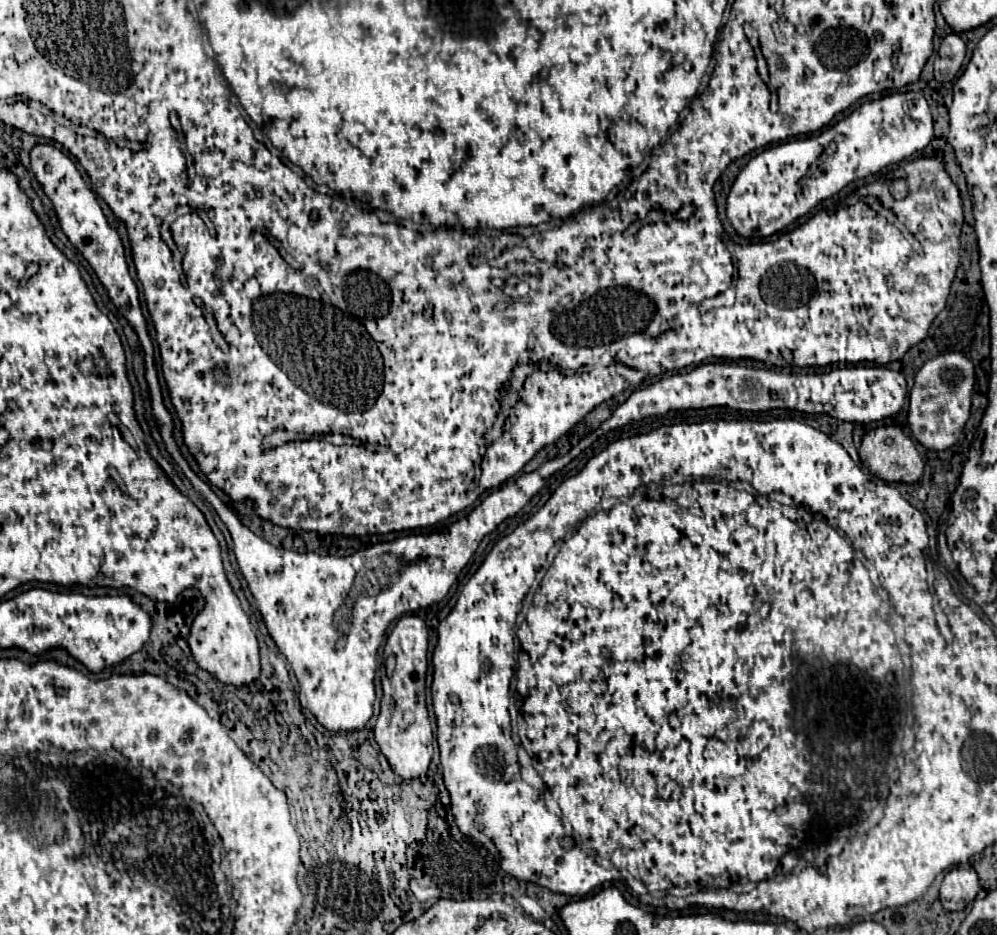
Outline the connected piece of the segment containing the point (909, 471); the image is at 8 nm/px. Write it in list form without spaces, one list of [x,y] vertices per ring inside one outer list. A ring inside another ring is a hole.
[[[876,427],[868,431],[862,439],[862,445],[858,449],[860,461],[880,479],[888,483],[916,483],[922,477],[922,459],[914,443],[910,441],[908,435],[900,427]]]

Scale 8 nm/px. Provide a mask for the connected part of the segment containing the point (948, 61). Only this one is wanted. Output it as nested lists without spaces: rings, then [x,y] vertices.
[[[952,33],[942,39],[938,55],[934,59],[934,77],[938,83],[950,83],[962,67],[966,55],[966,45],[960,35]]]

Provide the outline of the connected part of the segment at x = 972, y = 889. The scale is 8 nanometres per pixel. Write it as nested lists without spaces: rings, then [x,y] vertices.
[[[952,869],[940,885],[940,901],[946,911],[964,911],[964,907],[980,891],[978,875],[974,869]]]

